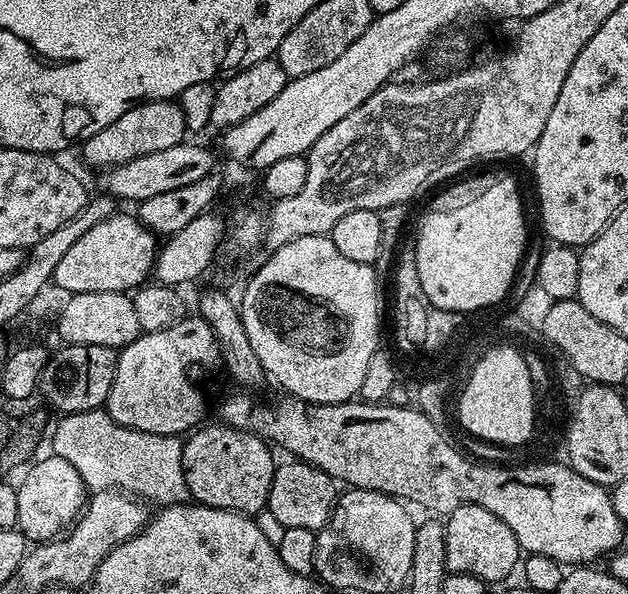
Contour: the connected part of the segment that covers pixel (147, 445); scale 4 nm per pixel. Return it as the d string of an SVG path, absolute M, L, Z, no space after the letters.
M101 408L90 412L70 412L58 420L61 421L53 432L52 455L71 462L71 466L79 470L90 493L128 492L156 506L190 503L187 478L183 478L181 436L147 434L119 426L119 422L112 420Z

